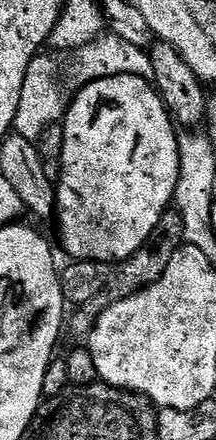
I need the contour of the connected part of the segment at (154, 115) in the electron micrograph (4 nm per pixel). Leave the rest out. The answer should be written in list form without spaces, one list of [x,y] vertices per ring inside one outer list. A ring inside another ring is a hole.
[[[138,73],[118,74],[91,82],[71,99],[61,123],[65,144],[57,179],[57,219],[64,248],[80,262],[118,264],[133,256],[137,248],[150,240],[175,197],[180,135],[175,134],[176,123],[159,91],[146,77],[139,77]]]

